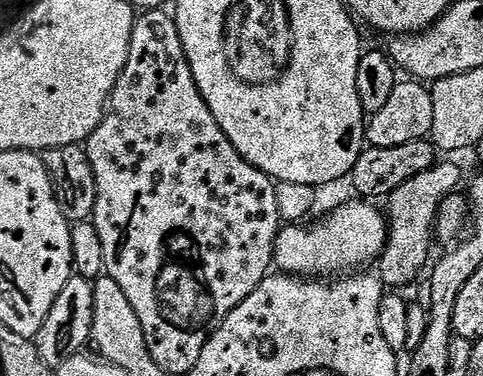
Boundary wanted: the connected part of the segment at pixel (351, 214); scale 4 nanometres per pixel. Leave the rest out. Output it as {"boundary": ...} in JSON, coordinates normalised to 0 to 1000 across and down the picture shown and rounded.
{"boundary":[[[737,535],[745,540],[712,540],[696,551],[673,582],[656,593],[636,598],[596,598],[582,612],[571,633],[571,673],[567,699],[590,731],[615,737],[704,737],[714,726],[737,726],[760,699],[776,702],[795,668],[803,636],[803,596],[793,559],[787,561],[762,535]]]}

